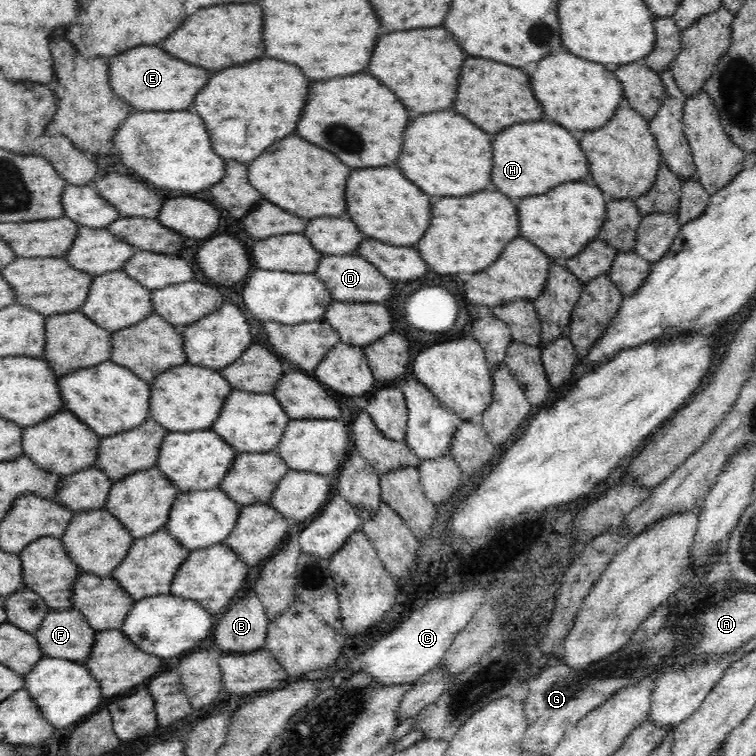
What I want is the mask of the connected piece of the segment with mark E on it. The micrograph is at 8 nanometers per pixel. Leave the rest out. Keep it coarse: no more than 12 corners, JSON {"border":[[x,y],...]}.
{"border":[[136,46],[110,87],[140,111],[190,110],[214,74]]}

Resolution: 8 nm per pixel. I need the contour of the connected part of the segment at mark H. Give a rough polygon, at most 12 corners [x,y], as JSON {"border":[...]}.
{"border":[[508,126],[492,142],[492,189],[514,201],[591,181],[575,133]]}

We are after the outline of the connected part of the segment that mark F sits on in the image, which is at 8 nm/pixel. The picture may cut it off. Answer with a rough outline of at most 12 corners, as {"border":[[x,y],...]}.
{"border":[[76,609],[48,611],[32,635],[44,656],[86,663],[96,629]]}

